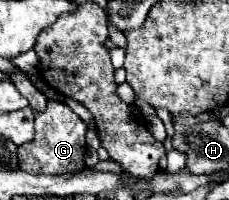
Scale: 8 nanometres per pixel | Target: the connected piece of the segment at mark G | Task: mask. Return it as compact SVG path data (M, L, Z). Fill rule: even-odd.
M48 100L48 108L44 112L36 112L34 124L36 124L36 138L18 148L18 166L24 172L60 176L60 174L76 174L86 168L84 166L86 124L64 102Z

